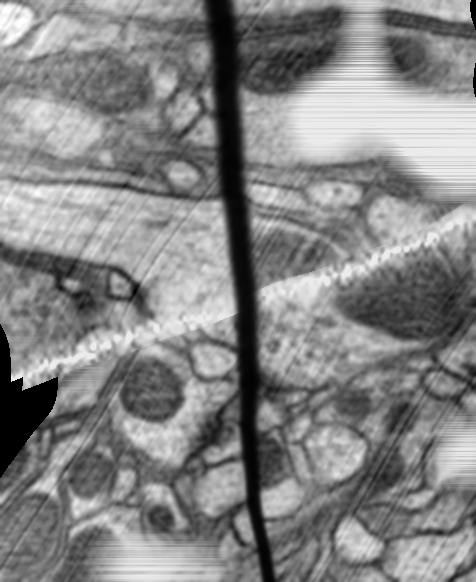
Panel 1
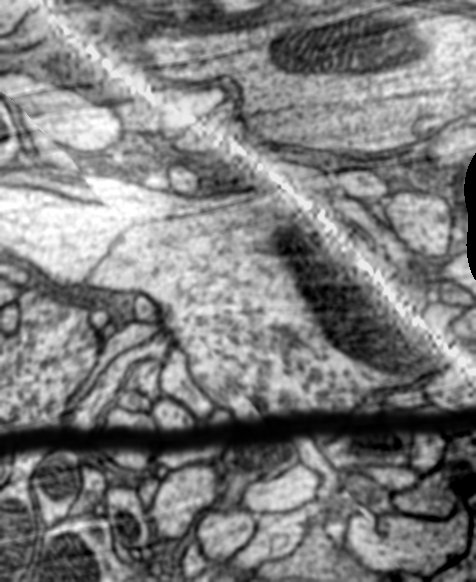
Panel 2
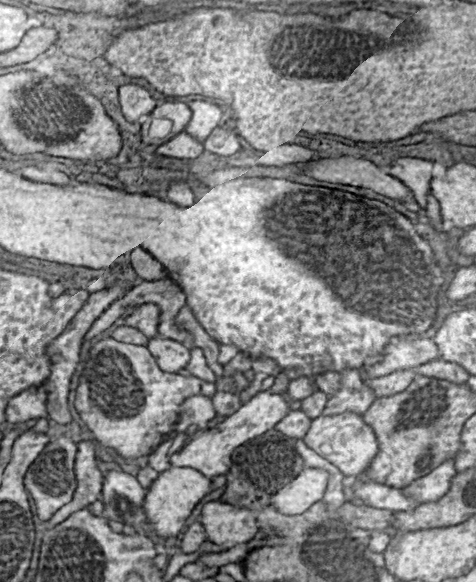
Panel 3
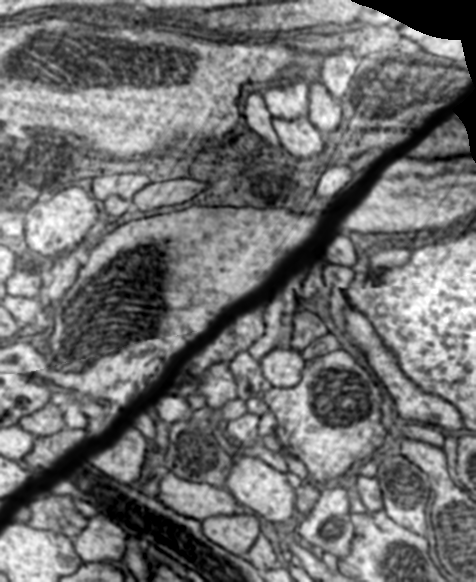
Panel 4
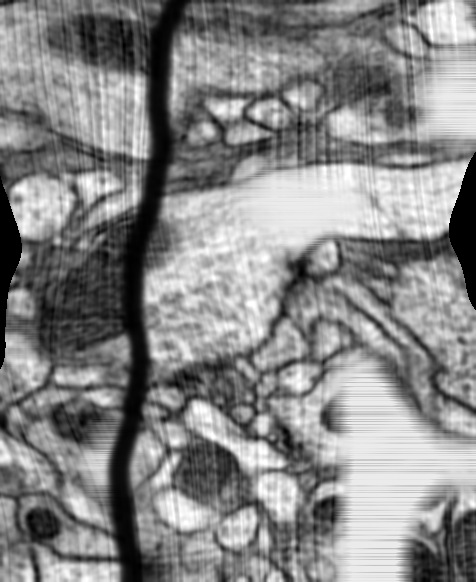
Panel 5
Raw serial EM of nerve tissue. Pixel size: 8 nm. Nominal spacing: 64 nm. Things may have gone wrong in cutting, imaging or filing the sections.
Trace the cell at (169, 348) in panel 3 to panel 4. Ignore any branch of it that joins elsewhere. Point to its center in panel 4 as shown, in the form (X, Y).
(280, 368)

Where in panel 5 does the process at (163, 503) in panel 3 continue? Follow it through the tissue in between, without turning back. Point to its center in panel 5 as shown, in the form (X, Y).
(283, 500)

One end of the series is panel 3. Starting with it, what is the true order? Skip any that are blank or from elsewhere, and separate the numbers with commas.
3, 5, 2, 1, 4

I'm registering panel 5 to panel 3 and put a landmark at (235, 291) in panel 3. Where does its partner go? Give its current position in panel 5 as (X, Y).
(222, 294)

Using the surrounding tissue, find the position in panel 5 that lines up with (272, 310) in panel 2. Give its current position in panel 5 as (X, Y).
(153, 297)

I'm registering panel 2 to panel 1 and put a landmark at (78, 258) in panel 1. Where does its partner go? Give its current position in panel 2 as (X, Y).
(113, 284)

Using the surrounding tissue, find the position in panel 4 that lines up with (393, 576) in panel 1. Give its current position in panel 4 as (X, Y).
(61, 572)

